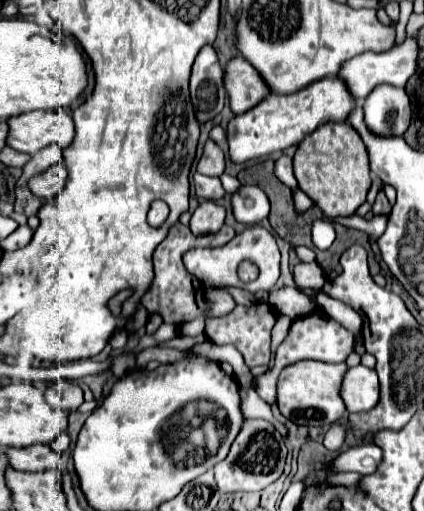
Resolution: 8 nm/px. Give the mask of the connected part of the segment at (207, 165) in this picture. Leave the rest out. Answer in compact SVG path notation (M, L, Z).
M207 140L205 152L197 164L197 172L205 176L221 176L225 172L225 154L213 140Z

